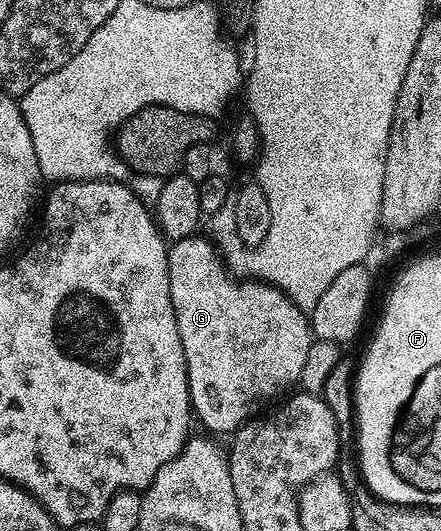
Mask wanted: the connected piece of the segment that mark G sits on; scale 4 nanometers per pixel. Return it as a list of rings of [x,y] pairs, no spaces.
[[[202,236],[184,238],[169,246],[169,259],[167,260],[167,272],[171,284],[171,304],[175,308],[175,324],[179,328],[179,340],[183,344],[183,356],[187,364],[187,380],[189,381],[189,402],[193,405],[193,413],[196,421],[201,421],[208,433],[232,435],[242,424],[248,422],[262,409],[268,398],[276,396],[280,390],[285,390],[289,385],[296,383],[303,372],[303,363],[307,361],[307,348],[315,340],[311,333],[311,322],[306,311],[300,310],[282,290],[269,285],[268,282],[256,280],[238,280],[231,273],[230,267],[223,261],[222,251],[216,250],[207,239]]]

